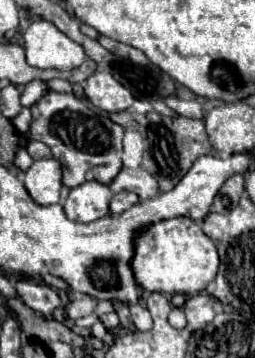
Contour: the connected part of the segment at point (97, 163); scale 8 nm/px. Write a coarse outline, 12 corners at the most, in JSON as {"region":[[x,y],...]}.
{"region":[[48,92],[32,138],[66,168],[64,184],[110,184],[124,128],[108,112]]}

